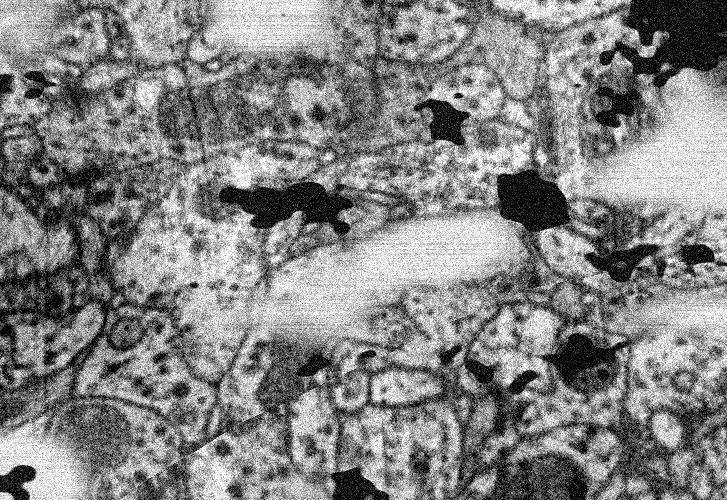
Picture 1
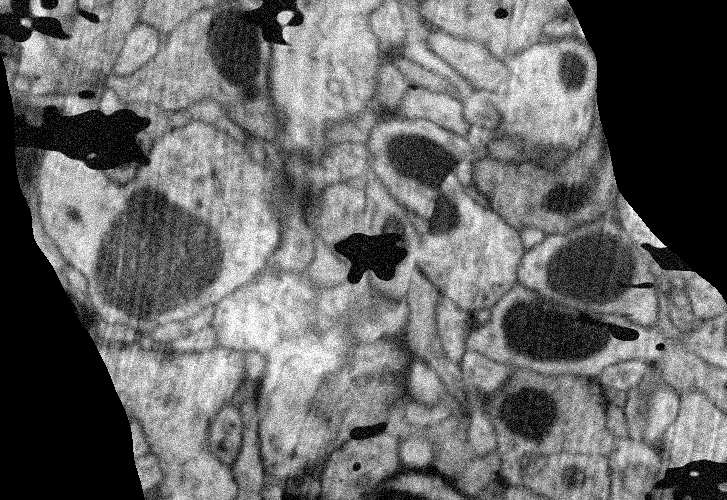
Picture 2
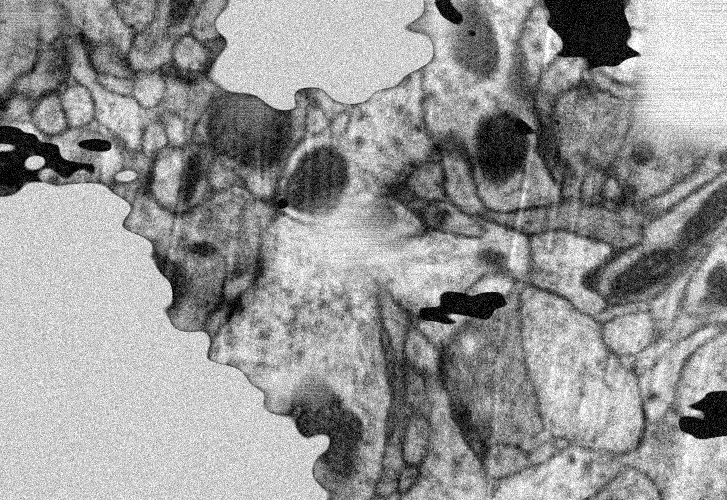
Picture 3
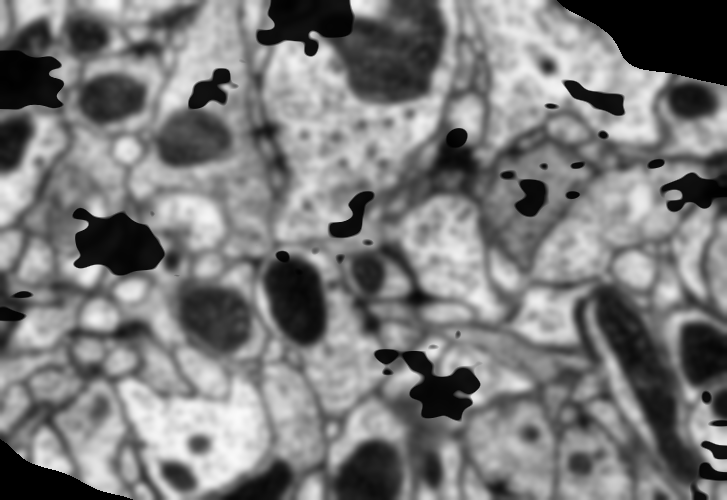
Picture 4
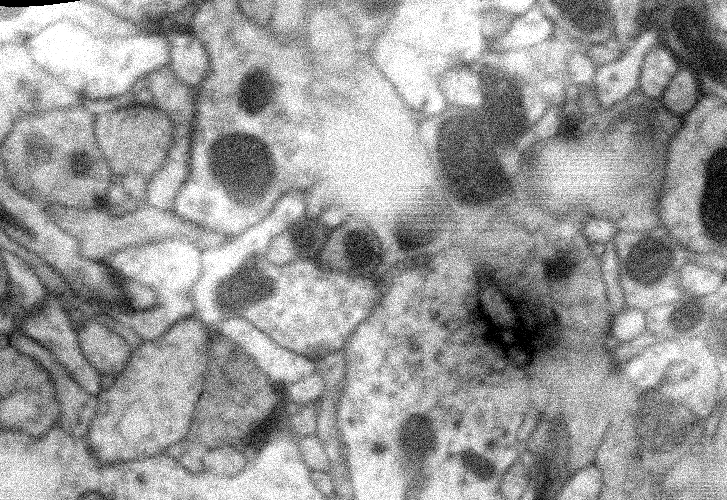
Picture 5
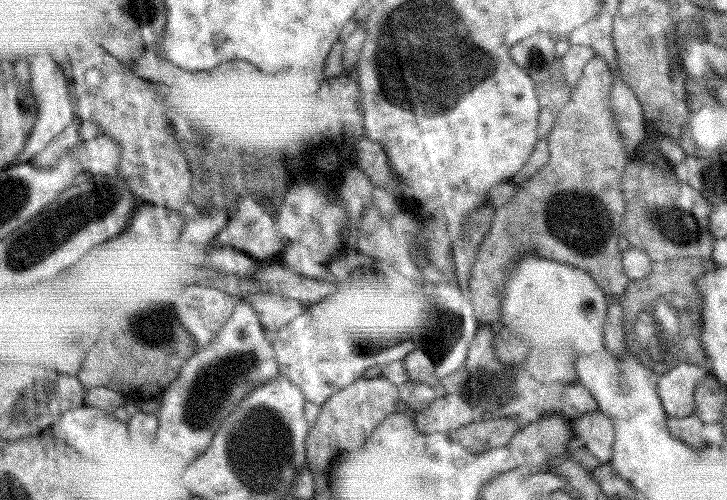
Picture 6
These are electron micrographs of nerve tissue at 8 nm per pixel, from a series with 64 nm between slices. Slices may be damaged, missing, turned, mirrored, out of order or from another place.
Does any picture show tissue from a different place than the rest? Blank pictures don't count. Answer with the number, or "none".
1

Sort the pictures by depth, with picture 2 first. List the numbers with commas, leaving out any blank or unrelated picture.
2, 6, 4, 3, 5

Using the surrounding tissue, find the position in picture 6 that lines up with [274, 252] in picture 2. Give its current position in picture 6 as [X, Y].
[392, 155]

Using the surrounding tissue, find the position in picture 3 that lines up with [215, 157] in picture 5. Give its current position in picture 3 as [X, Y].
[523, 141]

